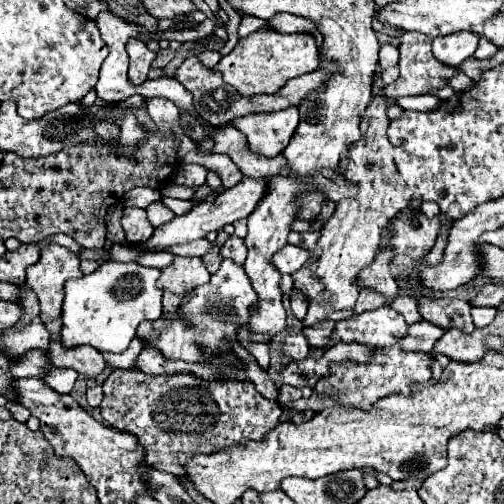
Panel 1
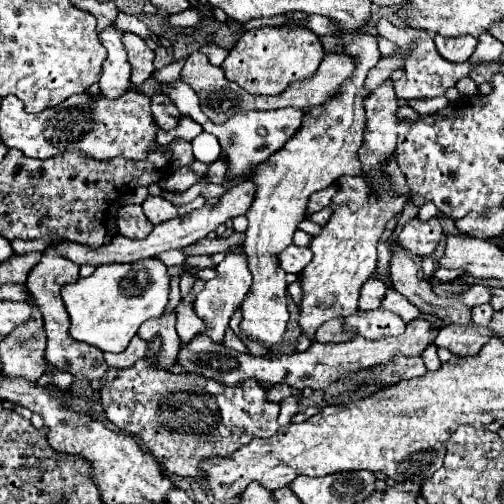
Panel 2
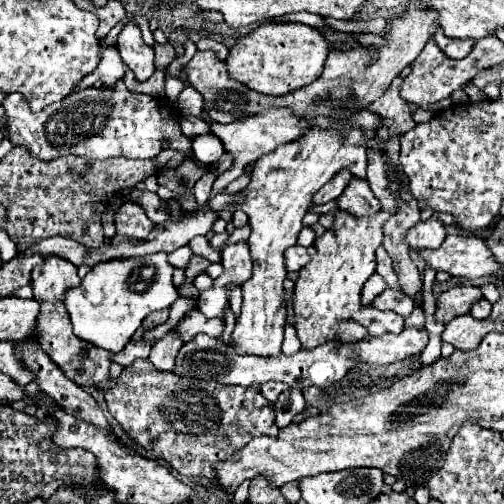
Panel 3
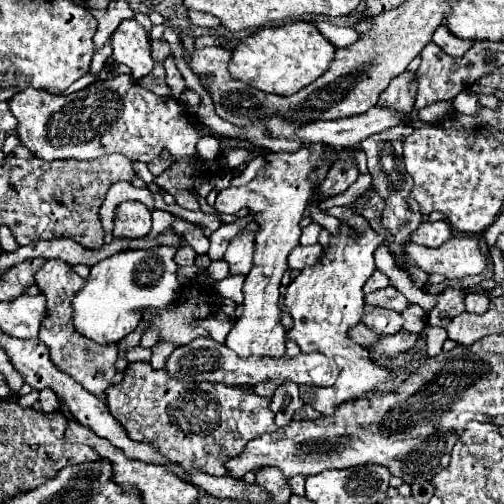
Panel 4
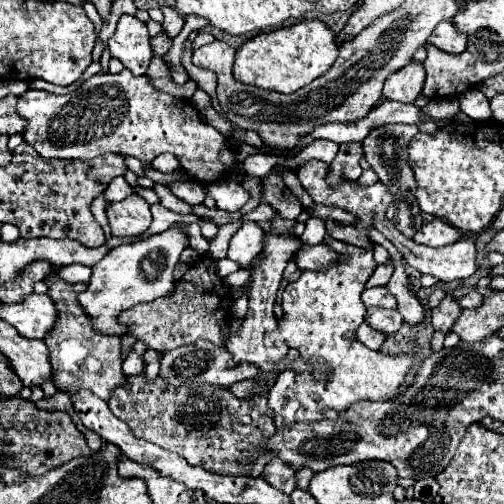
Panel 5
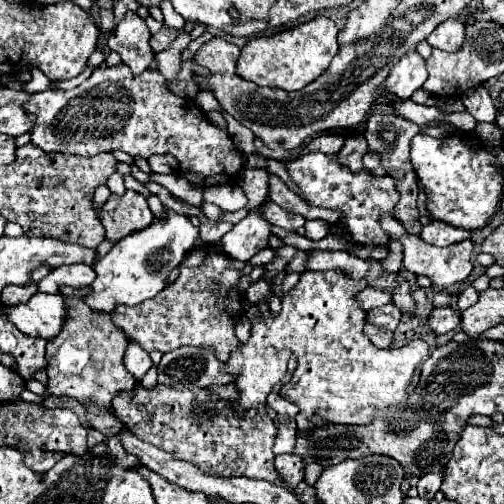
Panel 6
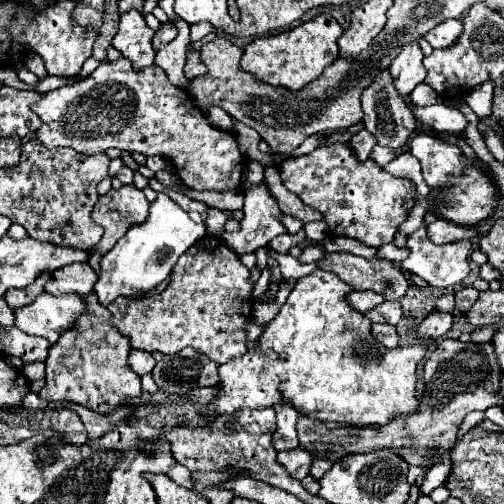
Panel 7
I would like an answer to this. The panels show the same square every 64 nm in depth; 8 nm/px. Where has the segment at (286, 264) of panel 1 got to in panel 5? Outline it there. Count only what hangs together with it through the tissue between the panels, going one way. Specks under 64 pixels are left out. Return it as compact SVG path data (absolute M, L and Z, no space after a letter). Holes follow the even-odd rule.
M316 244L316 246L302 246L296 256L294 262L300 270L320 270L328 264L332 264L336 260L336 252L330 250L326 244Z

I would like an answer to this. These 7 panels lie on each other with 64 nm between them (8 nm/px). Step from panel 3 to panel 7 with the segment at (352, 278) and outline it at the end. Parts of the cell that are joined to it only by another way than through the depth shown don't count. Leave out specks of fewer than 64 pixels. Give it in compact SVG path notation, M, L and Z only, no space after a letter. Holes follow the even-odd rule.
M312 272L300 278L286 304L280 308L280 314L264 326L262 334L253 344L260 352L274 352L280 356L280 394L300 414L308 414L320 422L332 424L384 426L392 414L416 412L416 366L424 358L428 346L424 342L416 342L414 346L390 350L382 344L376 344L368 332L370 320L346 302L346 294L350 292L352 286L332 272Z

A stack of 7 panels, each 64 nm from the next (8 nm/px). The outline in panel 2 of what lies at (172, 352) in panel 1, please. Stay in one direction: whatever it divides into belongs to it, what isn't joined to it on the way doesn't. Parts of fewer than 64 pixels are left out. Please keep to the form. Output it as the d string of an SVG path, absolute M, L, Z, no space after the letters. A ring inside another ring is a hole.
M228 254L216 266L216 278L212 282L206 282L202 292L196 296L196 300L192 304L192 310L206 324L206 330L202 334L208 336L214 344L222 344L224 342L224 336L226 336L226 330L228 330L228 322L230 322L232 314L236 310L240 310L242 302L246 300L246 296L250 292L250 286L252 286L252 274L248 272L246 256L244 254Z

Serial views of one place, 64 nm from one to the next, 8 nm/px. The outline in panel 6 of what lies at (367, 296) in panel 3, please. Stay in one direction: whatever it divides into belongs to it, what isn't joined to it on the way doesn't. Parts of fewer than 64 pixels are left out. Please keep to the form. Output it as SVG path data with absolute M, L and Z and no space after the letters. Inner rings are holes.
M390 242L390 252L388 252L388 256L382 260L382 268L388 272L388 274L392 274L392 272L398 272L400 268L402 268L402 250L400 250L400 244L398 242Z

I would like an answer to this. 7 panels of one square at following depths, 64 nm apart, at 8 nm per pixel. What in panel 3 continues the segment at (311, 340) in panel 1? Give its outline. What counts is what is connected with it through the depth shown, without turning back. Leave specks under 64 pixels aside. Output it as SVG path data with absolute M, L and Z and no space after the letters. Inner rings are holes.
M346 320L338 324L338 340L340 342L360 342L362 338L368 338L368 332L364 332L364 328L360 328L360 324Z

